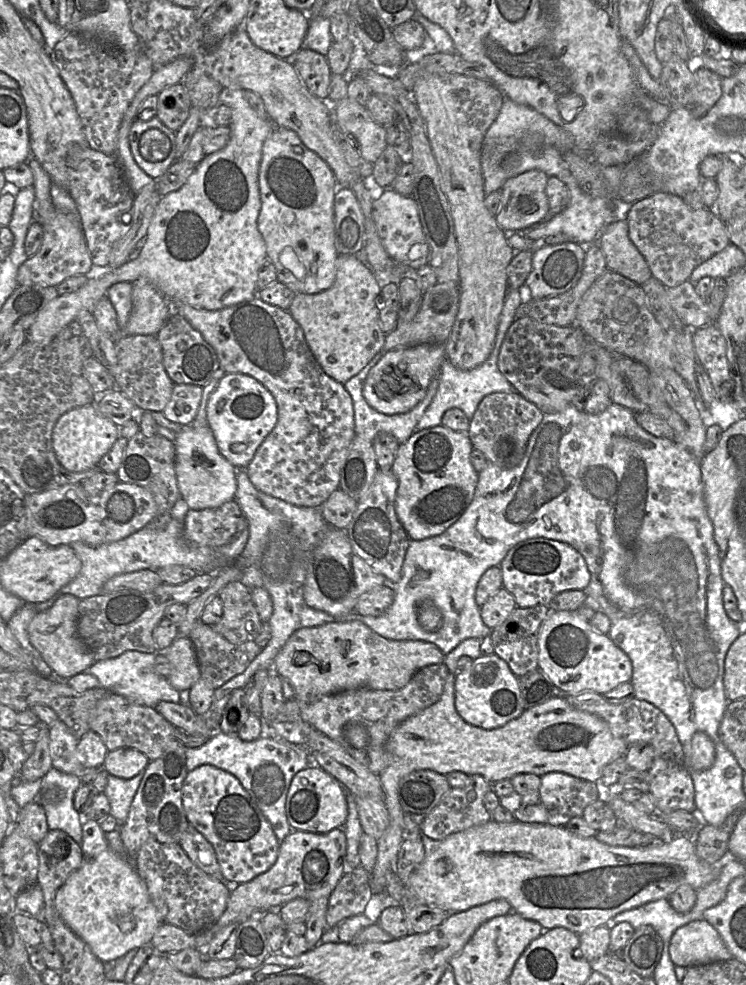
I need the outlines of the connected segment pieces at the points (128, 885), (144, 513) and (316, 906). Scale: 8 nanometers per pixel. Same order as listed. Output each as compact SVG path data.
M83 820L81 849L83 861L80 867L69 875L55 896L55 906L63 921L87 943L95 956L103 963L122 958L132 949L149 945L155 932L164 922L133 861L129 857L122 858L111 849L106 840L105 832L95 820Z
M120 481L97 495L89 495L80 483L66 484L26 494L24 504L30 536L37 536L53 546L70 545L73 542L98 546L119 541L158 516L157 504L147 489Z
M335 828L327 833L291 831L280 843L277 860L271 868L249 882L234 885L226 909L218 921L195 935L195 949L205 949L213 936L225 926L242 924L251 917L275 911L295 898L303 898L309 902L304 937L309 950L314 948L321 942L321 936L326 930L329 897L344 874L345 855L346 836L342 828Z

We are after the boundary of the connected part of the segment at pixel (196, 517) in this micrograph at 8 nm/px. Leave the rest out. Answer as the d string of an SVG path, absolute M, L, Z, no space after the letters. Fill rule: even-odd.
M235 499L217 508L189 509L184 519L185 538L202 547L219 547L238 531L242 518L245 516Z

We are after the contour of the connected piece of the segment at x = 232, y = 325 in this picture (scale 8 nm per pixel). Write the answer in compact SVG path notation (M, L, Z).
M257 295L248 301L219 310L198 309L182 302L174 302L171 305L172 310L183 316L193 328L201 333L205 341L213 347L219 360L219 368L226 373L242 373L252 376L262 385L264 385L275 398L278 412L277 423L274 429L258 447L253 459L246 467L246 473L252 484L259 491L295 506L320 508L331 493L339 488L340 472L355 437L354 412L352 399L349 393L344 388L342 383L332 379L322 370L321 366L318 364L309 346L307 345L301 326L294 320L287 310L266 303Z

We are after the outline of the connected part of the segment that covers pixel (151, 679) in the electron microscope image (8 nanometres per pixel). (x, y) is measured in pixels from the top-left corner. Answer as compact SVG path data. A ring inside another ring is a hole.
M128 650L117 657L94 662L85 672L95 676L100 687L124 696L138 705L155 708L161 701L179 703L181 692L172 687L165 677L154 671L155 655Z

